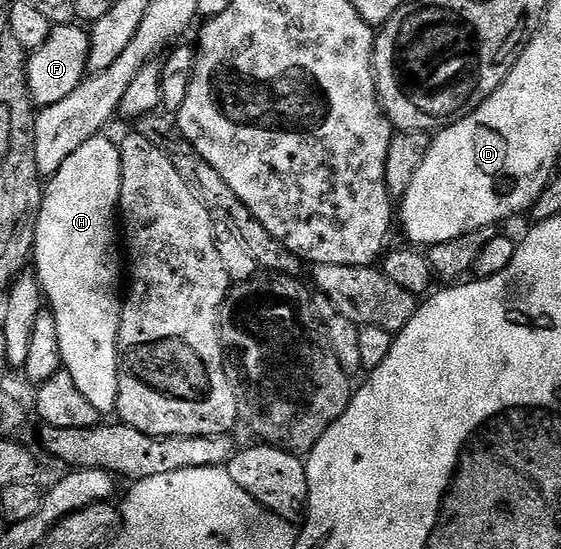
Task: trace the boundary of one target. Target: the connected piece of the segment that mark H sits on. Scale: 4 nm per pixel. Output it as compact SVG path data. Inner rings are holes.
M99 134L84 142L79 150L71 155L61 166L60 170L54 177L49 179L47 186L42 194L42 209L40 210L40 218L36 226L36 242L34 243L33 267L36 269L38 283L42 285L45 299L49 302L54 316L57 318L57 332L60 334L60 348L62 363L65 371L72 374L77 386L83 391L84 396L88 398L92 406L96 408L99 415L110 415L117 409L118 398L120 394L120 374L121 359L118 351L118 340L120 334L120 326L122 325L122 306L124 303L124 252L120 247L120 230L118 224L119 202L120 202L120 182L122 181L122 150L121 147Z

